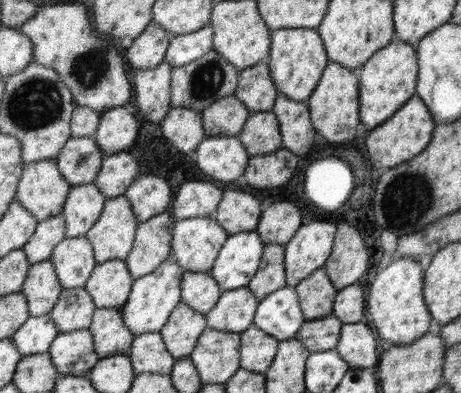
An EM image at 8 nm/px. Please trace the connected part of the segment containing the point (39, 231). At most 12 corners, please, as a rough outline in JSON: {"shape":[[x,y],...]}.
{"shape":[[61,215],[40,222],[21,249],[30,265],[66,237]]}

